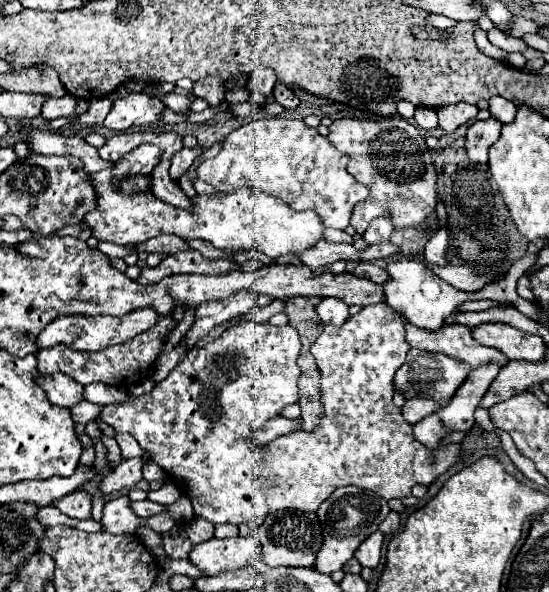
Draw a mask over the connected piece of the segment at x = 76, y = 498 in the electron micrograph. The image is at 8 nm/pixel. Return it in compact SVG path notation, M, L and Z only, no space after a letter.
M78 489L74 493L68 493L56 501L52 501L54 507L58 507L64 515L76 517L76 519L90 519L92 517L92 505L90 505L90 495L84 489Z

